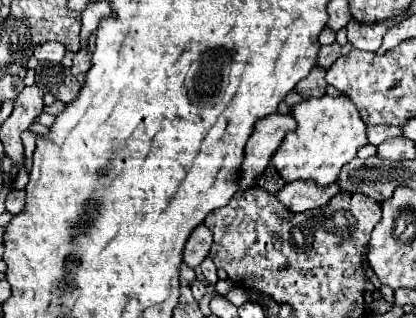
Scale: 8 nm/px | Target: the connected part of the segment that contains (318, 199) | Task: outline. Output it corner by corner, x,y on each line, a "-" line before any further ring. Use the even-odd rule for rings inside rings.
296,180
290,182
286,186
282,186
276,192
276,198
290,208
292,212
306,212
312,208
320,208
324,206
332,196
336,196
340,190
336,184
330,186
318,186
314,182
304,182
304,180

